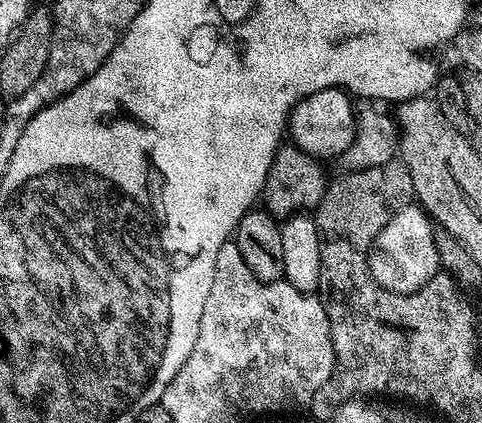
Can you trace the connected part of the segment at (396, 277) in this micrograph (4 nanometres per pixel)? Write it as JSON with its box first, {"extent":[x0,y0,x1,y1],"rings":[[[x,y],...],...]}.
{"extent":[367,207,441,297],"rings":[[[402,207],[373,240],[371,254],[367,257],[367,269],[375,279],[375,284],[406,297],[432,282],[436,278],[435,270],[440,270],[441,267],[435,232],[432,220],[422,207]]]}

